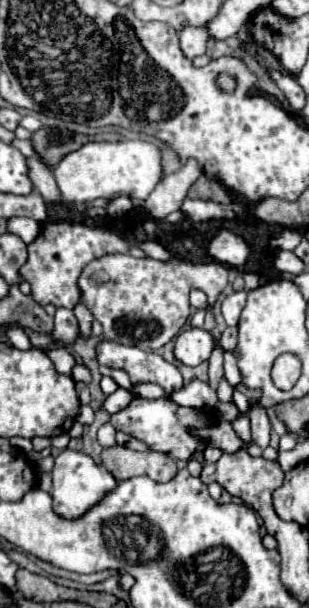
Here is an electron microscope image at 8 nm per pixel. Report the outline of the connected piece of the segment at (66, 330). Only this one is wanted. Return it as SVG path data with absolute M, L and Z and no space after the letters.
M59 307L53 319L55 319L55 325L53 325L51 337L57 343L33 343L35 349L49 351L49 349L59 349L59 347L69 347L79 337L79 325L77 325L77 319L71 309Z

